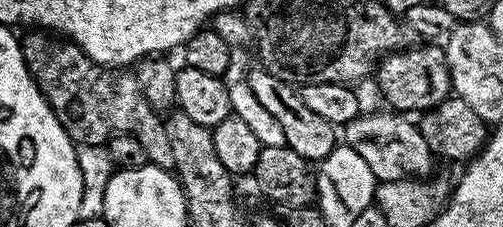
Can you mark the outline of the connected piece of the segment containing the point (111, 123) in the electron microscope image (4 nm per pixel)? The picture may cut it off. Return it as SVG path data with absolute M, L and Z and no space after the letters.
M45 31L30 33L33 34L24 38L21 47L25 66L45 96L45 102L53 108L63 131L67 131L74 143L105 145L115 133L131 135L139 139L143 151L147 151L149 164L161 169L173 169L170 140L164 130L162 114L154 111L147 99L143 99L137 78L128 68L95 63L68 39L58 39Z

